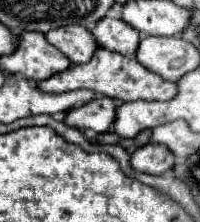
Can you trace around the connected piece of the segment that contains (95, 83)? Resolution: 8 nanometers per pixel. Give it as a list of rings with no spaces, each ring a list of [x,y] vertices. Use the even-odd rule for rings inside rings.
[[[96,49],[92,59],[88,63],[70,65],[70,69],[56,73],[44,81],[38,81],[38,89],[44,93],[62,93],[62,91],[74,91],[74,89],[88,89],[98,95],[106,95],[118,101],[138,101],[138,99],[172,99],[176,95],[176,85],[170,81],[164,81],[162,77],[156,77],[156,73],[140,67],[134,55],[120,55],[106,49]]]

